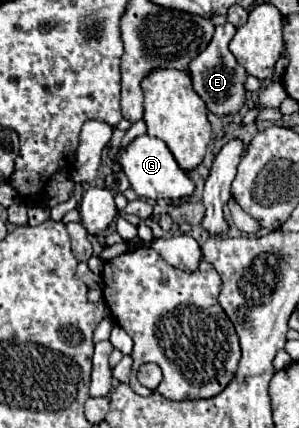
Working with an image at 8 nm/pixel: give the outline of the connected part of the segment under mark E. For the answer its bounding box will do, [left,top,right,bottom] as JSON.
[188,23,248,117]

